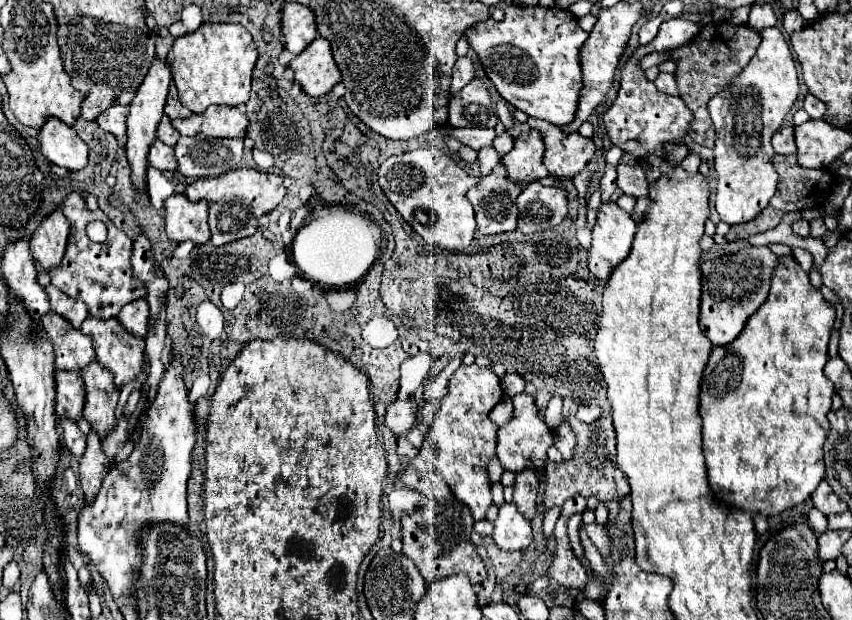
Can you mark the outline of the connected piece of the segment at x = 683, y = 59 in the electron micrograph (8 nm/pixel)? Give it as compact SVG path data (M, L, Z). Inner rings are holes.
M729 21L721 23L709 23L699 29L699 33L685 43L683 47L677 47L671 51L671 59L677 63L675 69L675 79L679 85L679 97L691 107L693 111L693 125L689 131L689 137L703 145L703 147L713 147L715 143L715 127L711 123L711 117L707 113L707 103L709 99L719 93L753 57L761 43L761 35L751 29L749 25L729 25Z

